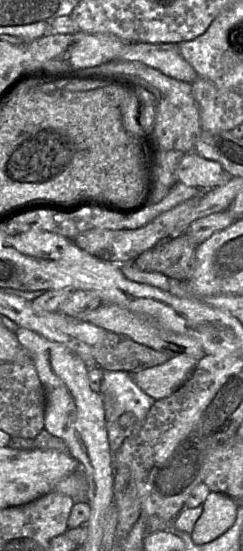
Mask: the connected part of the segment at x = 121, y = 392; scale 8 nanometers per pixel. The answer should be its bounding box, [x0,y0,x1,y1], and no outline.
[100,371,155,454]

